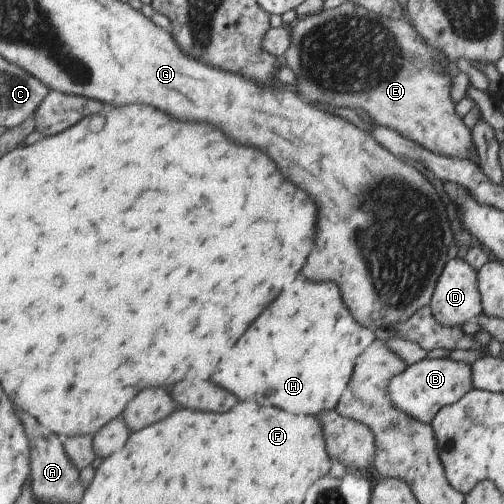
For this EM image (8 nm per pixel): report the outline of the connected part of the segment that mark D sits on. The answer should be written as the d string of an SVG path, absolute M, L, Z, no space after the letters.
M456 256L449 262L446 262L427 305L430 308L430 314L434 321L444 327L461 326L467 320L477 318L482 313L481 295L478 293L477 272L465 262L464 258Z

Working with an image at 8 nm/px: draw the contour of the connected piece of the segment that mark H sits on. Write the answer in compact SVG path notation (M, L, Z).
M299 278L297 284L281 296L259 316L259 322L255 322L255 326L251 326L235 346L231 346L231 358L227 358L217 370L219 374L215 374L215 384L221 384L243 402L255 398L261 406L271 404L295 414L320 416L323 410L335 411L351 382L355 358L375 340L373 330L361 328L351 318L341 290L333 282L309 282Z

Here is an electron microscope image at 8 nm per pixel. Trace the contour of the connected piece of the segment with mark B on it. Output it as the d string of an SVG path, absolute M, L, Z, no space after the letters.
M422 359L406 366L402 373L390 378L386 386L391 404L420 423L430 423L433 415L445 405L458 401L473 388L469 363L442 359Z

